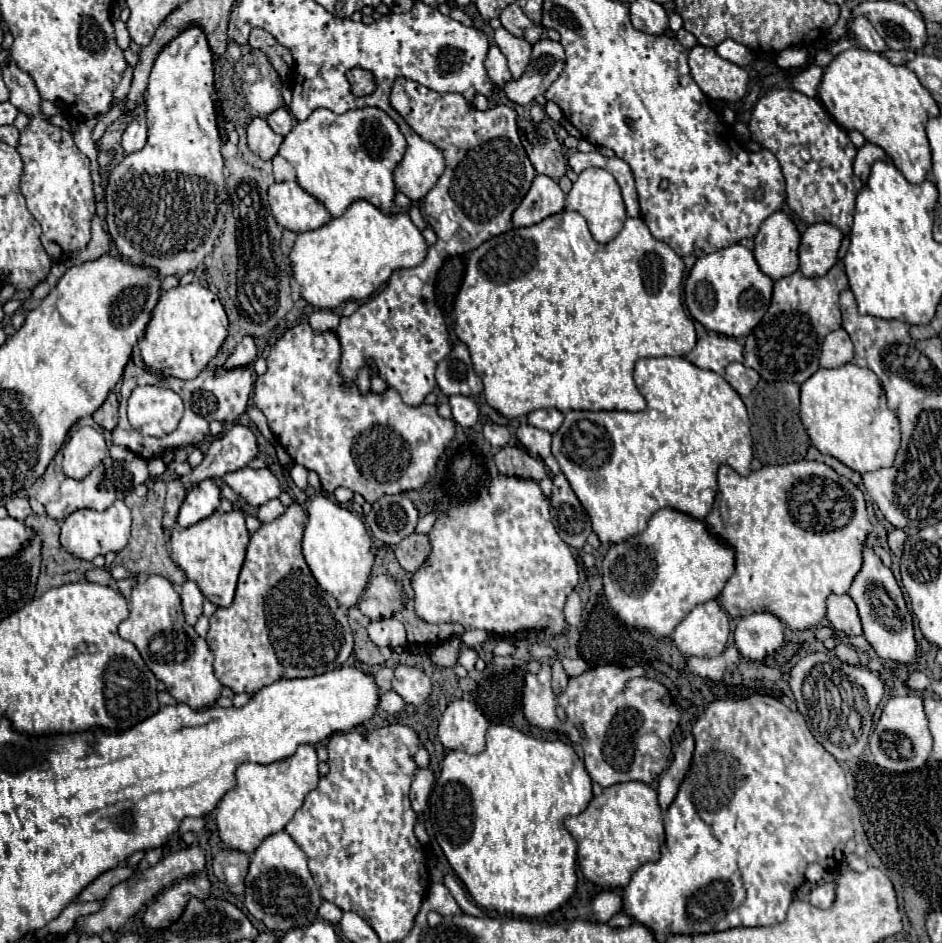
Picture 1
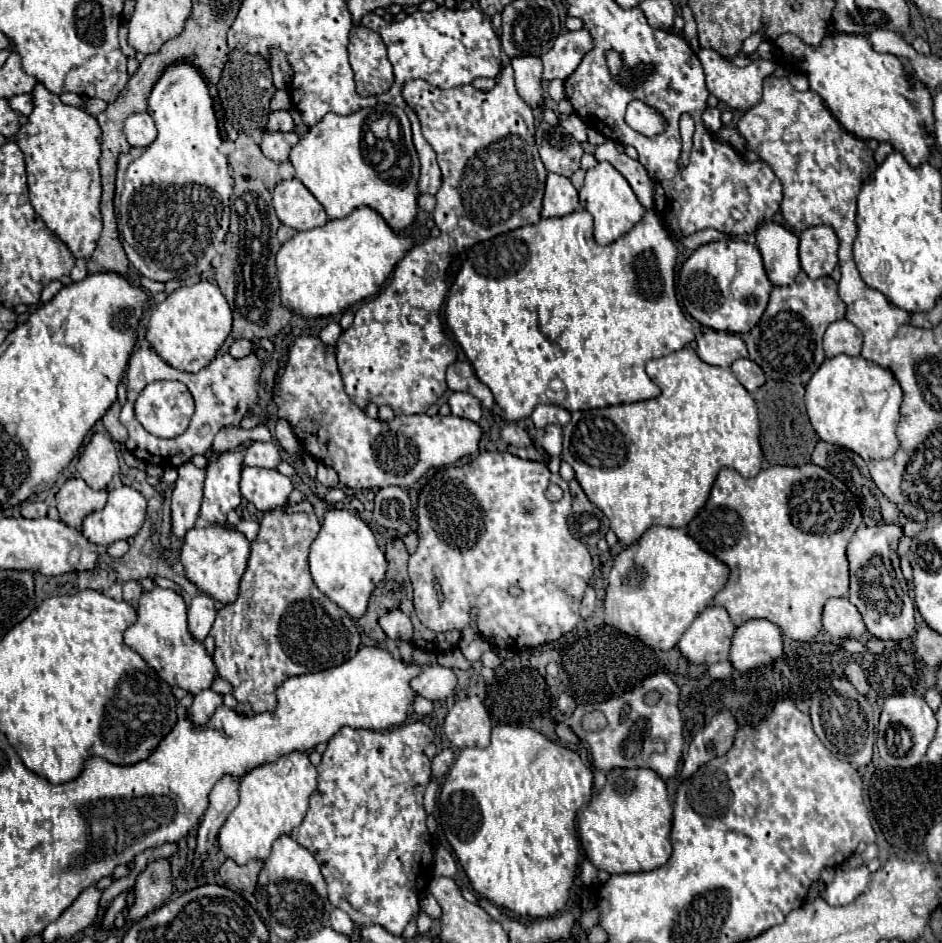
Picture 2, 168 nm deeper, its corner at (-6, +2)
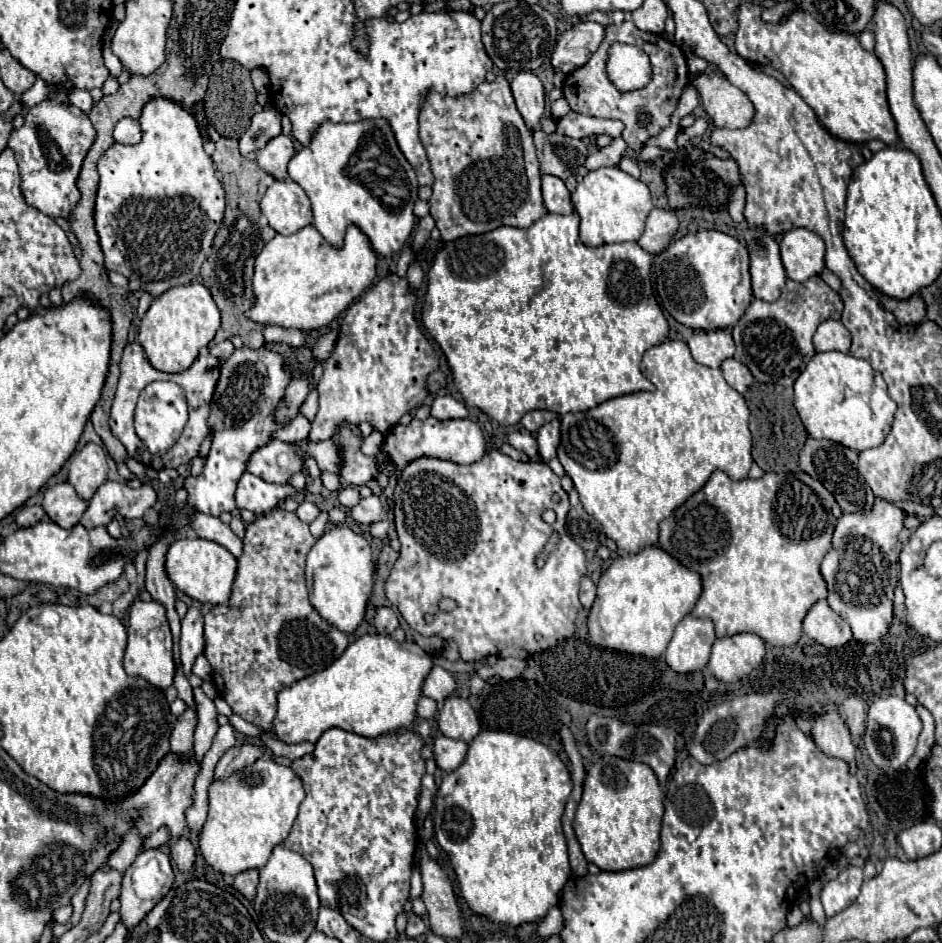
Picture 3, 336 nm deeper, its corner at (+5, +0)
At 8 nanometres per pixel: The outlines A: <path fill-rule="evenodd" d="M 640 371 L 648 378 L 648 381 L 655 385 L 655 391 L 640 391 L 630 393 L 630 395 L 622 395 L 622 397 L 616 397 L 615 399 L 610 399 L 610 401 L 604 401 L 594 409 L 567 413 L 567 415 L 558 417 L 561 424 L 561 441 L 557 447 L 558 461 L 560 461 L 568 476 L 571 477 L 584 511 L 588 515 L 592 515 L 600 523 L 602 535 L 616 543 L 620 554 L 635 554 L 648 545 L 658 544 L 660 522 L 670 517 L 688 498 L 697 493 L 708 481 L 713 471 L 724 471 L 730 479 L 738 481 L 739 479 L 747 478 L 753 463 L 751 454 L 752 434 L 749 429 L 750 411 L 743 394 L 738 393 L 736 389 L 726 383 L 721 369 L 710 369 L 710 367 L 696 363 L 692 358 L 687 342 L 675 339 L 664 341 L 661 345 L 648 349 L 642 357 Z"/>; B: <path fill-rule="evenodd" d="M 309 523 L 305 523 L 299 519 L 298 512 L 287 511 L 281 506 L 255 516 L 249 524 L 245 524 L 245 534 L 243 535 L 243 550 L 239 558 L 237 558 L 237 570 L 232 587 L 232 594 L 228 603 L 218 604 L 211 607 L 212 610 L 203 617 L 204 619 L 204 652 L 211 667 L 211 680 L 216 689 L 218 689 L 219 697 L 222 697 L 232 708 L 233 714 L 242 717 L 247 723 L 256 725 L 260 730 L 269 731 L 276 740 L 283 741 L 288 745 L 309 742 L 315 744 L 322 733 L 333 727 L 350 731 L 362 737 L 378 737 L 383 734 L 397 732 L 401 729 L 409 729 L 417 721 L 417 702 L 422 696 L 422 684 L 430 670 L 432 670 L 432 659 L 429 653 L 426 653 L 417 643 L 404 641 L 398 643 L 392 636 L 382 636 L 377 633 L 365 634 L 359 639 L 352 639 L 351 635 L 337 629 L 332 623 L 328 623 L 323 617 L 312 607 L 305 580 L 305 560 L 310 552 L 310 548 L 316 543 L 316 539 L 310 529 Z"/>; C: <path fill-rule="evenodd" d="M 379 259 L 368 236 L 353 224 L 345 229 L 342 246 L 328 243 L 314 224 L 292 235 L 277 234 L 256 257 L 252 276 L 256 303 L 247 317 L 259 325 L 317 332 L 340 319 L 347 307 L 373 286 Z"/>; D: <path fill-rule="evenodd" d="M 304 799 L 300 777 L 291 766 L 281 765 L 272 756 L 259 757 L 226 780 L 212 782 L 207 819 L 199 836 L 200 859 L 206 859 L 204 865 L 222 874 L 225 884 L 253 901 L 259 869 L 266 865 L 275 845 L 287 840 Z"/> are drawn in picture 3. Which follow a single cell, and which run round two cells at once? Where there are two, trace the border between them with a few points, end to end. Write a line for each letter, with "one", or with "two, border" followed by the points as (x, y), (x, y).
A: one
B: two, border (351, 640), (341, 655), (330, 664), (284, 686), (276, 694), (275, 714), (268, 730)
C: one
D: two, border (258, 869), (247, 868), (235, 874), (224, 873), (222, 875)

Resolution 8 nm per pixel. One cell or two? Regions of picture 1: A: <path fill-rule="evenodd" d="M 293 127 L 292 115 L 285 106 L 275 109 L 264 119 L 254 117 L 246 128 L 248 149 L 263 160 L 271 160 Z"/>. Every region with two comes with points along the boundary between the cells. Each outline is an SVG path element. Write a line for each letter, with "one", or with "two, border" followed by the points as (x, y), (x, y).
A: two, border (266, 118), (265, 120), (268, 125), (283, 137)

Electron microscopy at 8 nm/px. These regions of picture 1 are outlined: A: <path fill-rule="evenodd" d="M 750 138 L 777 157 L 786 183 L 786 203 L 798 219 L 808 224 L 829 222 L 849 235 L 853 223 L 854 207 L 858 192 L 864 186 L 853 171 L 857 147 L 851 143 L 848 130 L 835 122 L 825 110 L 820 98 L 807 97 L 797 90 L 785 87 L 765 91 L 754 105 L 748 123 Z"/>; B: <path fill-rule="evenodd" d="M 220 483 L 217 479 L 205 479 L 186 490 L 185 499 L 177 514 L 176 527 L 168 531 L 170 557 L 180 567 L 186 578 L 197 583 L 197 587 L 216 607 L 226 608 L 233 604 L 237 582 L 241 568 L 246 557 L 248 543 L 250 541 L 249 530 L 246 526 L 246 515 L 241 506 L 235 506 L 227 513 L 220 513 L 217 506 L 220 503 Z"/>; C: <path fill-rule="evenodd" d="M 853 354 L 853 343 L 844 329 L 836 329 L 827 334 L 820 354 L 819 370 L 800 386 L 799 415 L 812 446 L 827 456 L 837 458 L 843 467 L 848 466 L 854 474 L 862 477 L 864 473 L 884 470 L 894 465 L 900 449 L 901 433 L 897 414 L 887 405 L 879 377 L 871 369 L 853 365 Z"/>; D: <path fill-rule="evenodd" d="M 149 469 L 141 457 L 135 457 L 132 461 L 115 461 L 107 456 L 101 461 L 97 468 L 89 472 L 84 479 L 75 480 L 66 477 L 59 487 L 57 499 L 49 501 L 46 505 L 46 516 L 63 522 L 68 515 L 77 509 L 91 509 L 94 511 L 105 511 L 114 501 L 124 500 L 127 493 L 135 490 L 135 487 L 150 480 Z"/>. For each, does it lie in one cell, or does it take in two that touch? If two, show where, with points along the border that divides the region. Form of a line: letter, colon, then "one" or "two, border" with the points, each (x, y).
A: one
B: two, border (216, 510), (194, 524), (186, 527), (176, 526)
C: two, border (850, 362), (834, 368), (820, 368)
D: one

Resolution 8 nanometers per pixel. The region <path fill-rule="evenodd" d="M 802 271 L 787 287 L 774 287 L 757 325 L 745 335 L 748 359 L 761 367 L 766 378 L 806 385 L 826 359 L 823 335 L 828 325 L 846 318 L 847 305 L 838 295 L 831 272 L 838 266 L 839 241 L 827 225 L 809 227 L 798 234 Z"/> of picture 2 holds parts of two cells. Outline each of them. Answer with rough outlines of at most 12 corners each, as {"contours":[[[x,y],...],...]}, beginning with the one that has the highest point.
{"contours":[[[827,225],[798,234],[801,269],[831,276],[839,241]],[[830,276],[773,286],[745,335],[767,379],[806,385],[847,305]]]}

